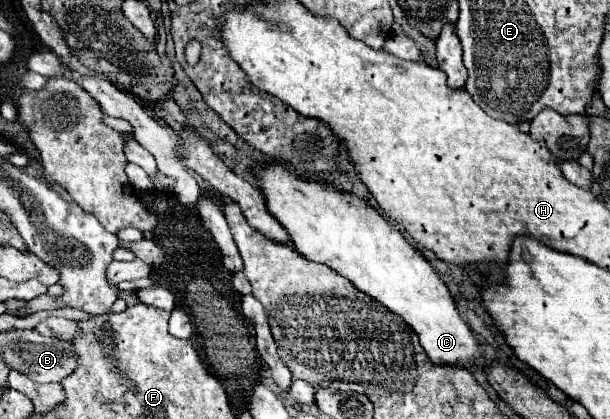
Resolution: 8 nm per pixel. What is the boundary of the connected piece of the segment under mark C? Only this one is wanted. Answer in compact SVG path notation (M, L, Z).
M277 163L269 165L261 169L257 179L261 181L261 191L267 197L269 211L287 229L295 249L309 261L323 263L331 267L333 271L337 271L339 275L347 277L359 291L371 295L373 299L383 303L389 311L397 313L407 325L415 329L415 333L419 335L421 347L425 349L427 357L433 363L463 367L465 363L475 363L479 359L479 341L475 339L473 331L463 321L463 317L459 315L457 305L447 285L439 279L431 263L413 245L409 245L407 239L399 235L399 231L387 219L379 215L379 211L369 207L363 199L357 199L349 193L339 191L331 183L299 179L285 165L277 165Z

